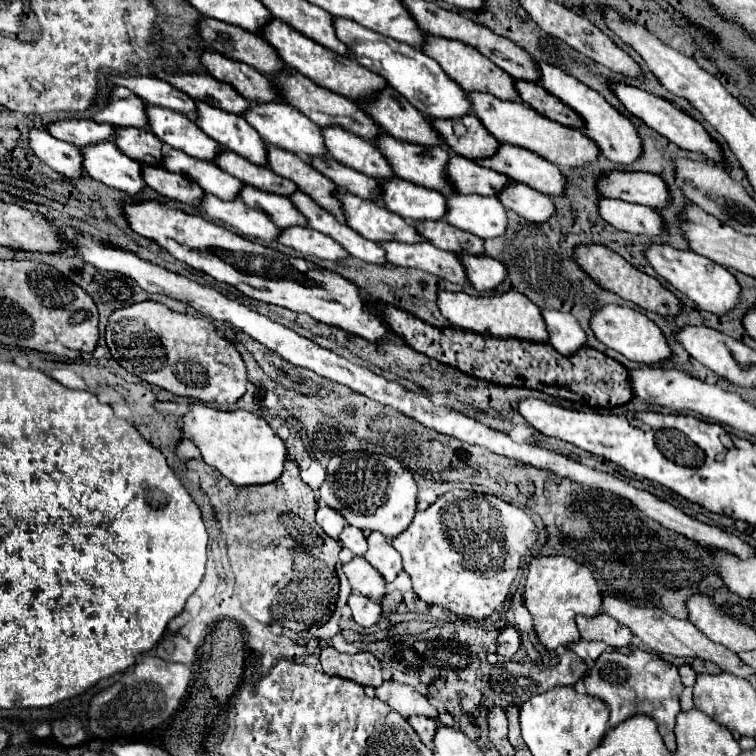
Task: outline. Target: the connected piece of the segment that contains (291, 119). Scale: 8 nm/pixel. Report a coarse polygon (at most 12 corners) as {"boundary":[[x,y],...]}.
{"boundary":[[284,102],[242,116],[264,142],[328,156],[320,128]]}

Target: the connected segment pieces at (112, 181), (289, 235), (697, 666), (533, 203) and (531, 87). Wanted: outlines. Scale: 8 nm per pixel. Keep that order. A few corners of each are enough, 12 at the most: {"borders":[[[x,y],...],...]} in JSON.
{"borders":[[[110,144],[80,148],[82,172],[138,194],[140,164]],[[308,226],[282,230],[284,246],[324,260],[342,260],[346,250]],[[696,658],[690,666],[696,674],[722,672],[716,664]],[[510,182],[498,200],[530,222],[554,214],[550,196]],[[514,80],[524,104],[548,120],[582,128],[582,120],[536,82]]]}

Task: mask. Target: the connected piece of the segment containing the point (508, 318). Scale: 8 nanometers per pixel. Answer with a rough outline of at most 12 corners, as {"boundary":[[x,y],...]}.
{"boundary":[[438,292],[442,316],[482,336],[548,342],[520,292]]}

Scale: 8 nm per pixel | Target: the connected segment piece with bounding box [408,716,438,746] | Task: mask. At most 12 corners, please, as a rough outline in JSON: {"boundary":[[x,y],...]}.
{"boundary":[[410,716],[408,722],[428,746],[438,724],[426,716]]}

